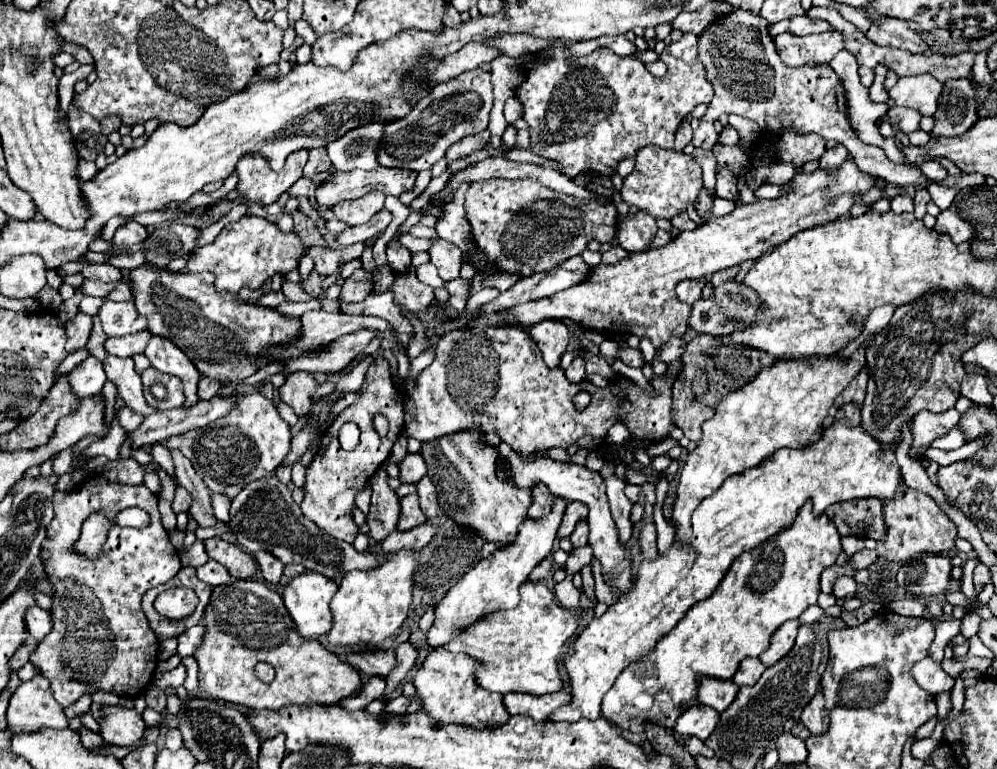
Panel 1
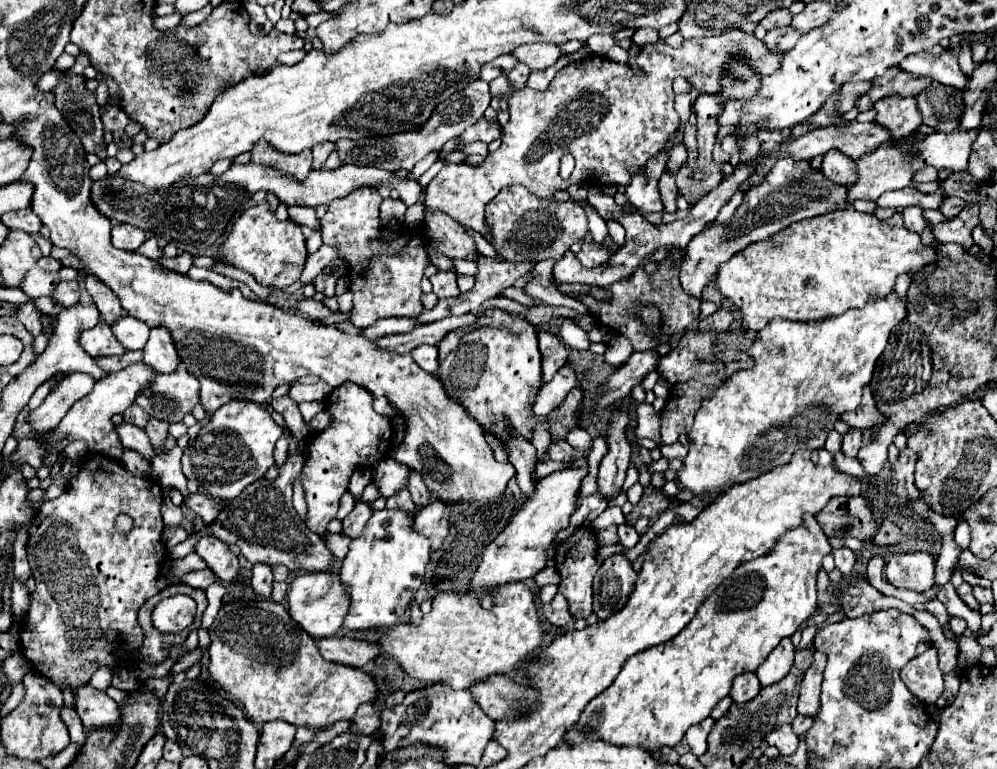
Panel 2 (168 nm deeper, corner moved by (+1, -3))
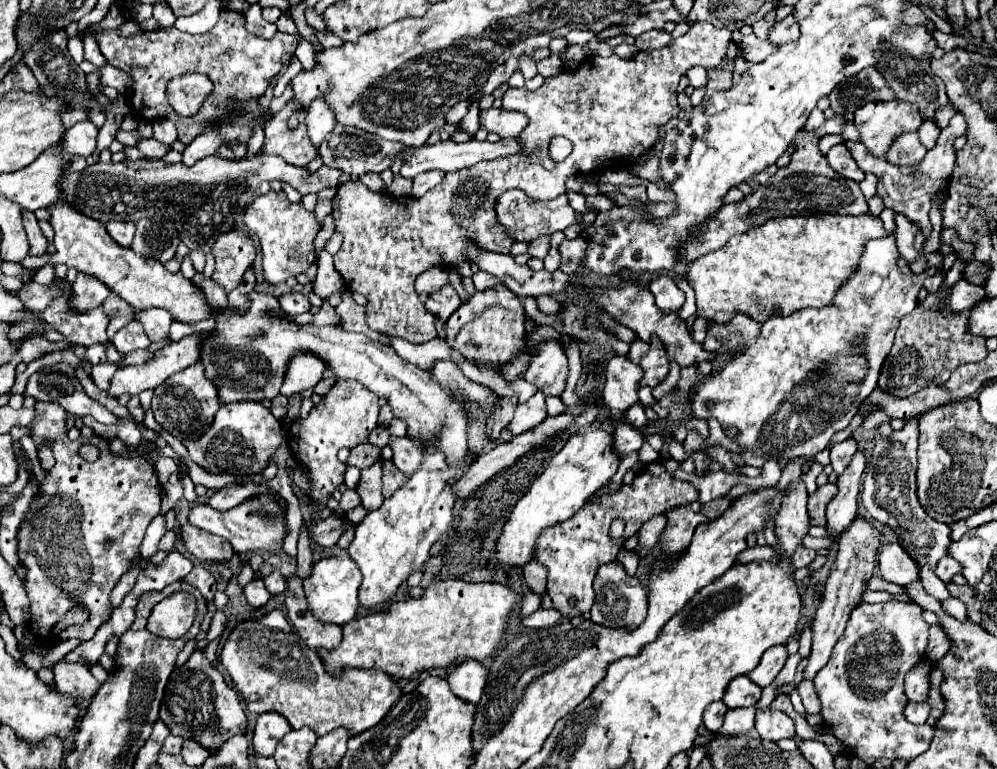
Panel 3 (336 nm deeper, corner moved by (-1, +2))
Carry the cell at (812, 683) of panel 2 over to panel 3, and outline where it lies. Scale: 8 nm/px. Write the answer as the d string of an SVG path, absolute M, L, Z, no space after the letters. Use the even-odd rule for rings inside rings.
M856 516L856 520L848 526L848 530L840 538L840 548L836 554L836 560L832 562L832 572L826 580L826 588L822 594L820 608L814 616L814 626L812 626L812 652L808 658L808 666L804 670L804 680L814 680L818 670L826 666L830 660L832 648L842 636L846 622L850 618L850 612L862 604L862 594L868 590L868 580L872 578L872 570L876 566L876 554L881 546L880 532L866 522L862 516Z

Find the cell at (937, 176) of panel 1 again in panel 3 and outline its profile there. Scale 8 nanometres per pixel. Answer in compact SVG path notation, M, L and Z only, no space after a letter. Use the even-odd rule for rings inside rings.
M904 134L898 136L898 140L892 144L892 148L888 150L888 162L898 164L898 166L916 166L924 160L926 156L926 146L920 144L918 134Z

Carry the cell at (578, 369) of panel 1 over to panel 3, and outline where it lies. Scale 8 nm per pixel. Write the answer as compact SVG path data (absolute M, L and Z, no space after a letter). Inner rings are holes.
M538 390L528 402L516 406L514 418L510 422L510 430L512 430L512 434L522 434L522 432L538 426L546 416L548 416L546 396L542 390Z

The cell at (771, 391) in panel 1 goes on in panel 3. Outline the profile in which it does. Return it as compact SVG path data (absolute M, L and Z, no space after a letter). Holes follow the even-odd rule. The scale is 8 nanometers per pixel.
M894 236L870 240L860 258L860 270L836 292L834 304L830 308L804 308L790 316L776 314L764 322L754 344L734 354L724 370L708 376L698 386L692 400L692 416L702 420L716 418L722 428L736 428L734 442L742 448L740 458L748 466L762 468L770 458L776 458L780 464L784 464L800 456L816 456L822 452L830 444L830 438L850 424L858 412L858 404L876 388L876 378L880 376L882 364L894 344L898 322L918 304L920 280L898 270L898 256L900 252L896 248ZM872 274L882 278L882 288L876 292L870 304L866 304L862 286Z

